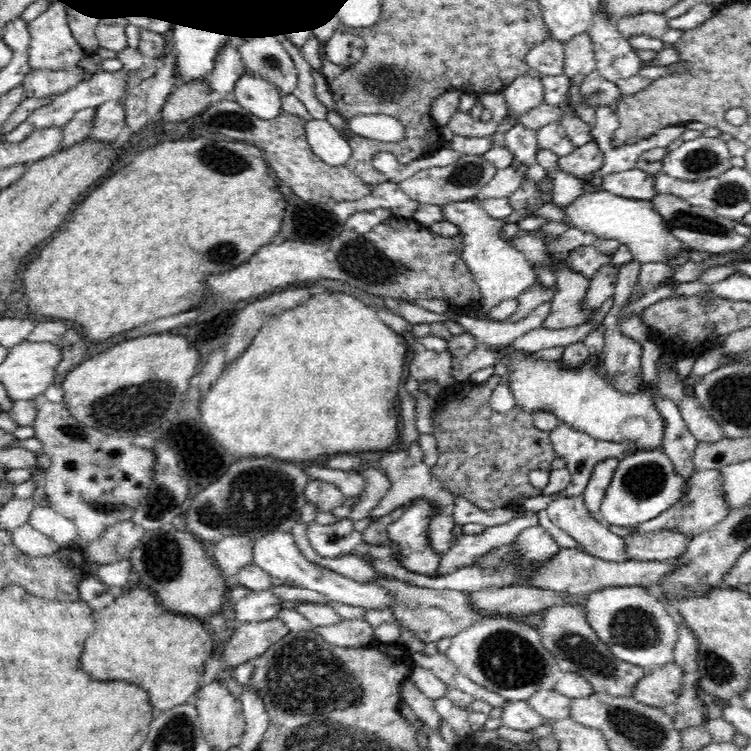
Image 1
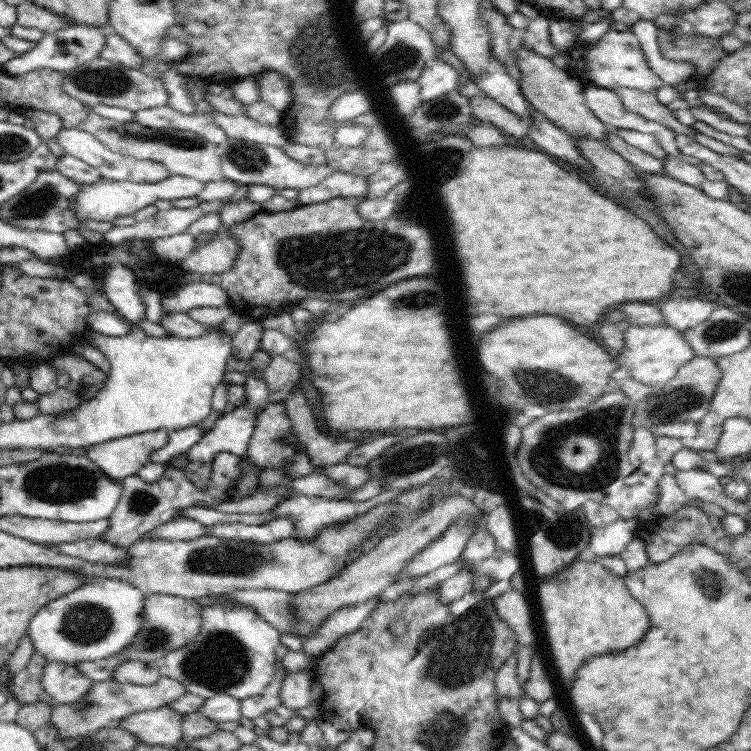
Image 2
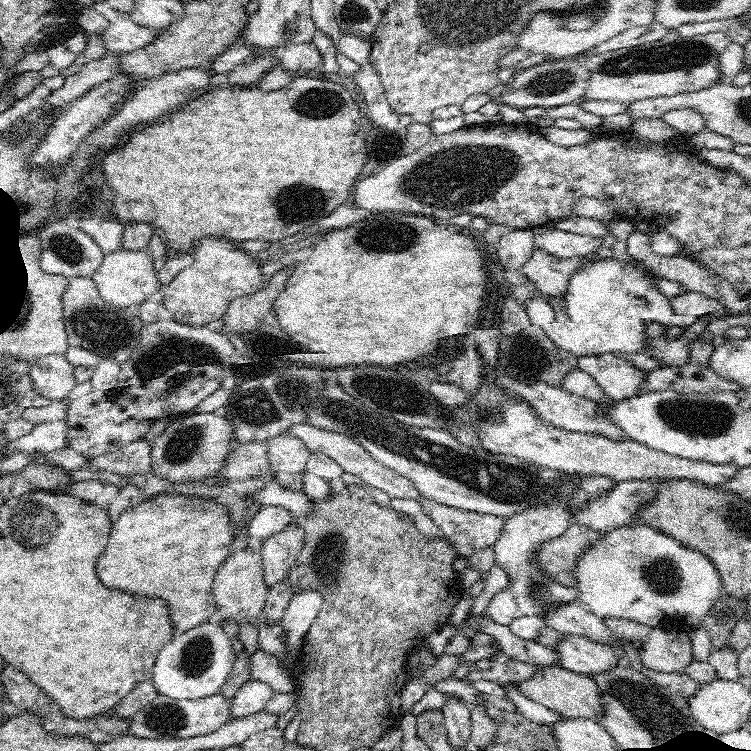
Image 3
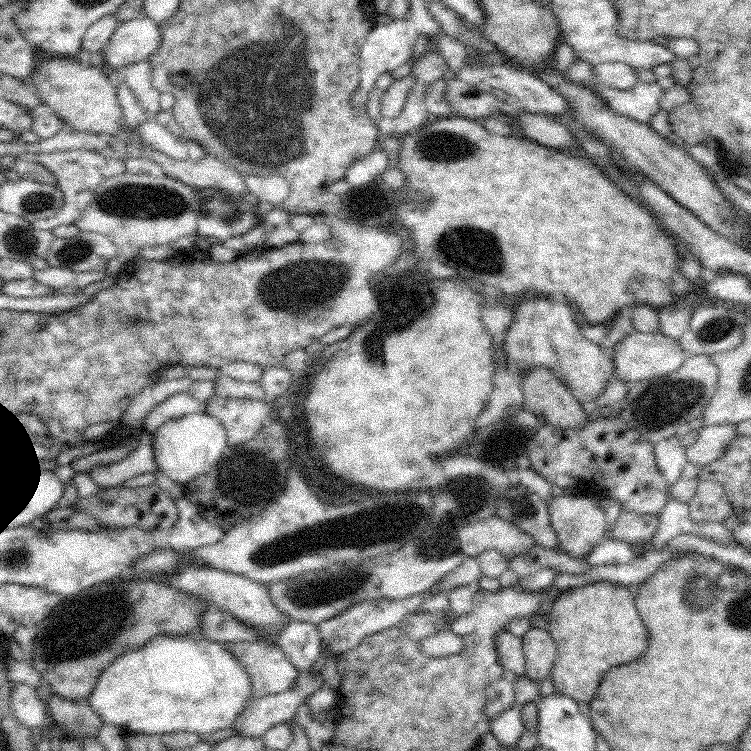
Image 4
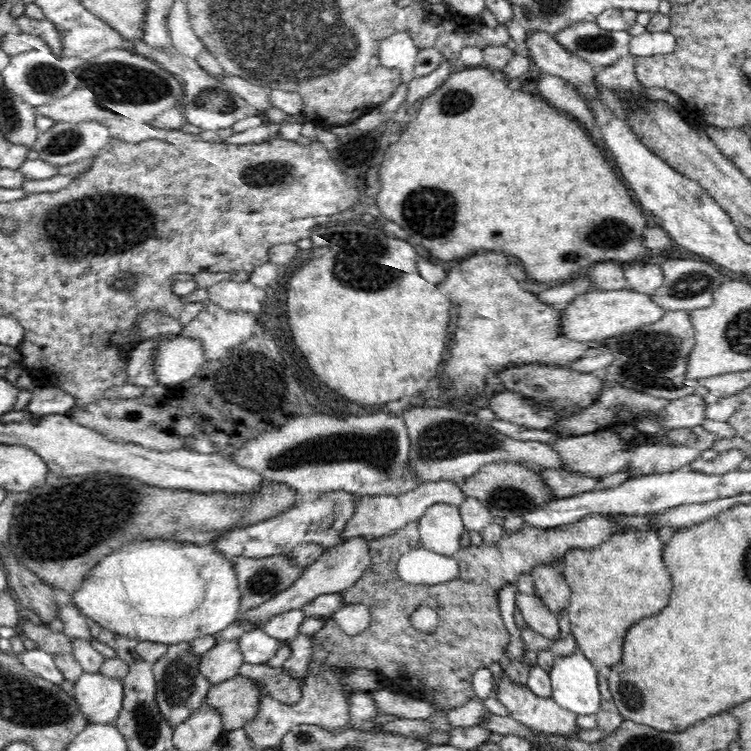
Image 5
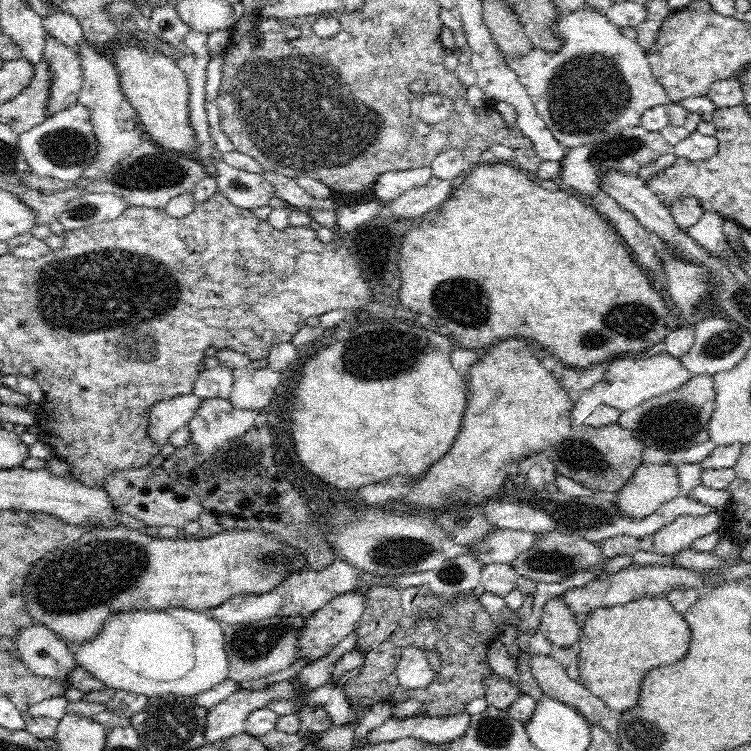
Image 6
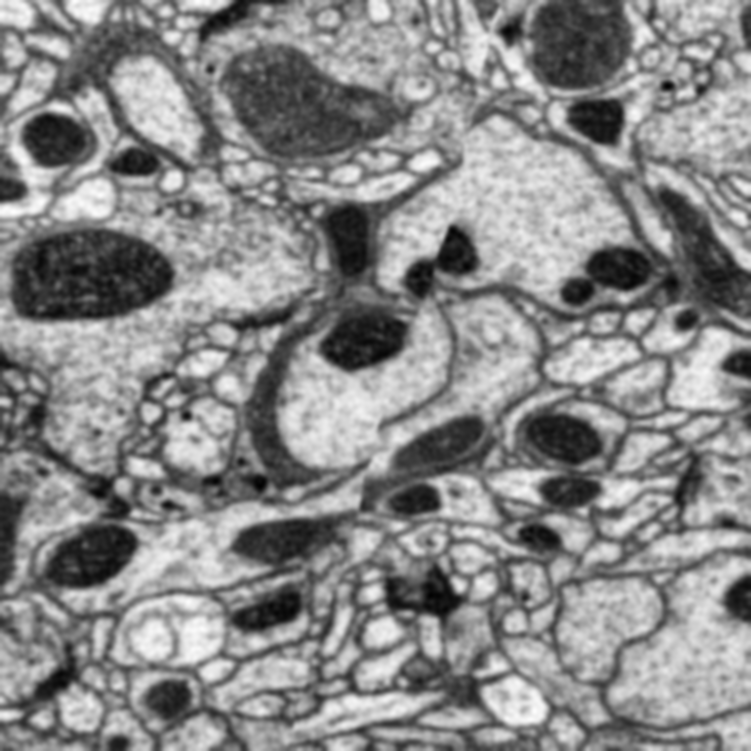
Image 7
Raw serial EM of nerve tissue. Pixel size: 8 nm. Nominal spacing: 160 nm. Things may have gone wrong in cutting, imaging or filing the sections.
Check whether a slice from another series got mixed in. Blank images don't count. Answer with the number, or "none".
none

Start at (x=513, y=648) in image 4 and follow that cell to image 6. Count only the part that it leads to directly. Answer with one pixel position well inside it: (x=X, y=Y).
(x=553, y=678)

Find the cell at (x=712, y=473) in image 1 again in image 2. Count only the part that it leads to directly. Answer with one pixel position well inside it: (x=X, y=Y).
(x=43, y=532)

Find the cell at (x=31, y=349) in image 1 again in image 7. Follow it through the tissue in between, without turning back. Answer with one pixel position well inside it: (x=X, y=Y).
(x=586, y=359)

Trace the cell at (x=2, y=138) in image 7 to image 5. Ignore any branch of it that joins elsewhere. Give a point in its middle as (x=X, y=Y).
(x=9, y=115)

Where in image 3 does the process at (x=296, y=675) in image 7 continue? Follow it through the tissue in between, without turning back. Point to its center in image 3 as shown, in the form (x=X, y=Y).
(x=584, y=656)

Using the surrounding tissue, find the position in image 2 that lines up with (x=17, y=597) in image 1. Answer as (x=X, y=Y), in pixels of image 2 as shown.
(x=698, y=559)

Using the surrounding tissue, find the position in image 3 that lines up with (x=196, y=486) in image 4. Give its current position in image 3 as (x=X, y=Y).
(x=582, y=364)

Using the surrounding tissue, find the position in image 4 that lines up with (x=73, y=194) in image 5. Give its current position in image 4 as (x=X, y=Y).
(x=98, y=293)

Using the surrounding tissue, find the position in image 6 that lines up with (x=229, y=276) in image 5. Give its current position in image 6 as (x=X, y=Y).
(x=243, y=358)

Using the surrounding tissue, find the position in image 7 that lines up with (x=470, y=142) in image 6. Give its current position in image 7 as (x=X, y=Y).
(x=455, y=125)

